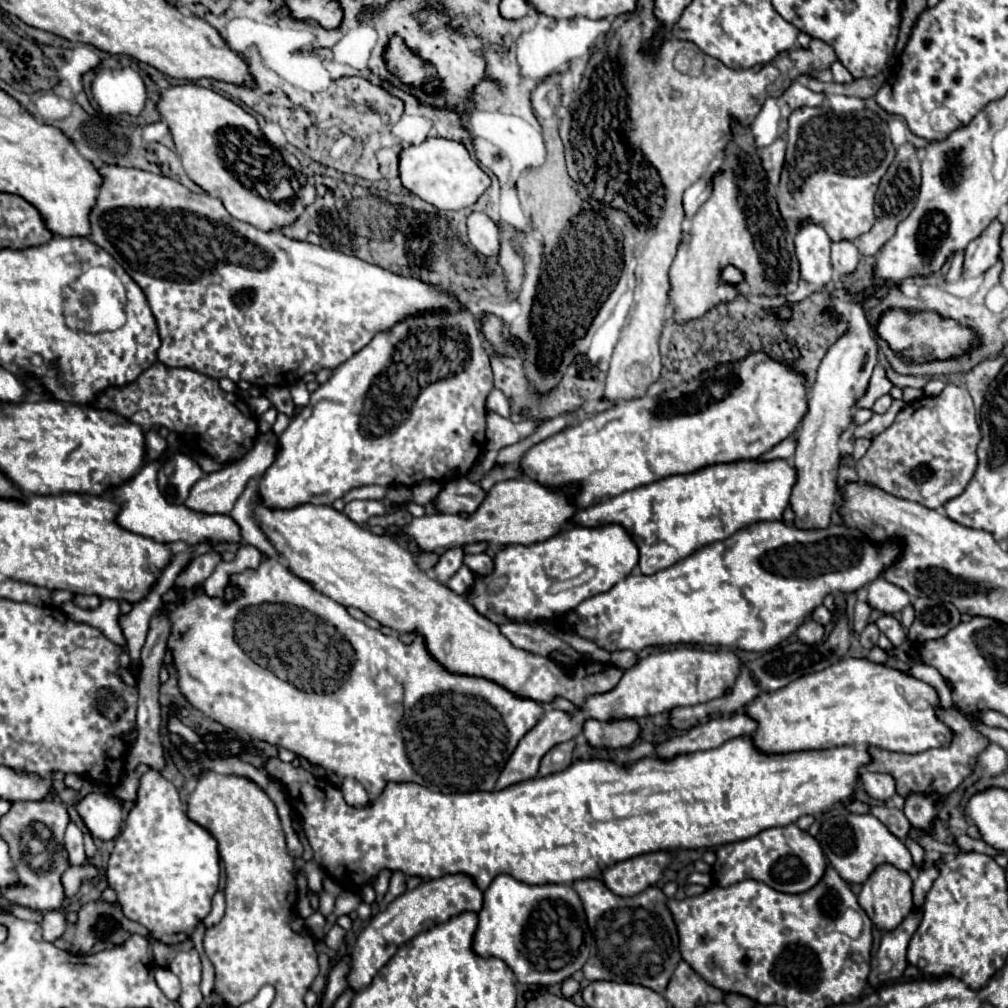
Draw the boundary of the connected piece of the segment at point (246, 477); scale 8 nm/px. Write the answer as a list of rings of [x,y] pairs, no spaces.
[[[260,434],[256,438],[256,444],[254,448],[242,458],[238,460],[236,464],[228,464],[226,468],[218,470],[218,472],[212,472],[212,474],[206,474],[204,478],[200,478],[192,490],[190,490],[190,496],[186,498],[186,506],[190,506],[190,510],[198,510],[198,512],[204,512],[204,514],[230,514],[230,510],[234,508],[234,502],[240,498],[240,494],[244,492],[246,484],[252,480],[252,478],[262,478],[264,472],[272,466],[272,462],[276,460],[276,454],[278,454],[280,446],[278,446],[278,438],[276,434]]]

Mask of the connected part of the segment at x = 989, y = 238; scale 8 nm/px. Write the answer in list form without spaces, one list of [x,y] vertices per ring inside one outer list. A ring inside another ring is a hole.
[[[994,220],[976,240],[972,240],[964,250],[964,264],[962,264],[962,278],[982,276],[990,266],[998,262],[1000,246],[998,238],[1002,232],[1002,222]]]

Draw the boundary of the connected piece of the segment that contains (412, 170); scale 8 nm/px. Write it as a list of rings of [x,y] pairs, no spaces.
[[[426,138],[418,146],[404,148],[400,154],[400,180],[402,184],[436,206],[438,210],[462,210],[472,206],[490,186],[488,174],[470,156],[466,146],[448,138]]]

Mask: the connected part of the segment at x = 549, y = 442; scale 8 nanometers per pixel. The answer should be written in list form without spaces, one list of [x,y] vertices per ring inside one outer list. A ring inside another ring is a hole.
[[[762,350],[752,352],[742,360],[718,364],[716,368],[702,372],[690,382],[670,384],[662,396],[622,400],[578,426],[546,438],[524,454],[520,462],[522,472],[544,486],[568,486],[572,482],[580,484],[580,494],[574,502],[578,510],[584,510],[626,490],[634,490],[658,478],[666,478],[666,474],[686,474],[686,470],[698,470],[698,466],[710,466],[714,462],[758,458],[788,438],[802,422],[808,410],[808,394],[804,382],[806,376],[796,372],[790,364],[770,358]],[[718,384],[728,384],[728,390],[720,400],[716,400],[712,394]]]

